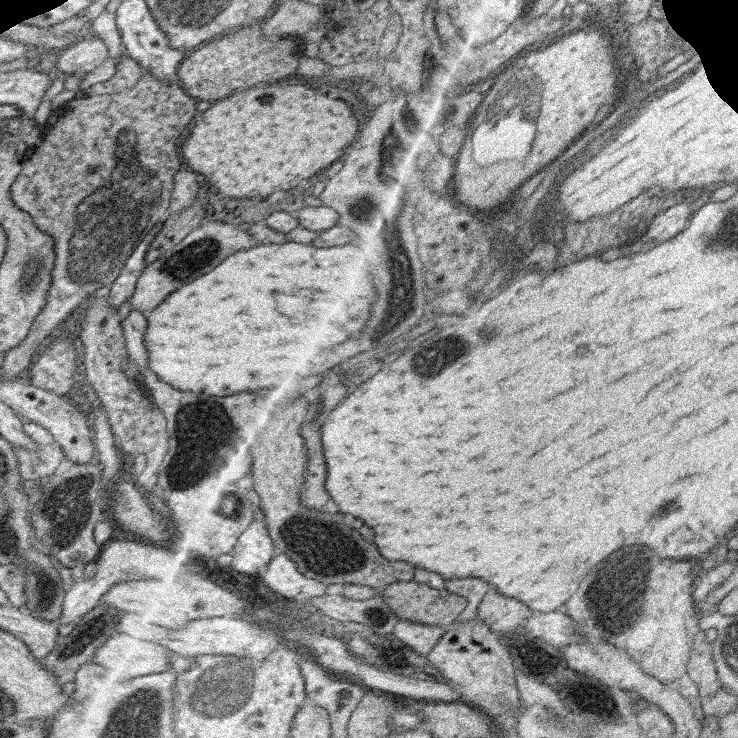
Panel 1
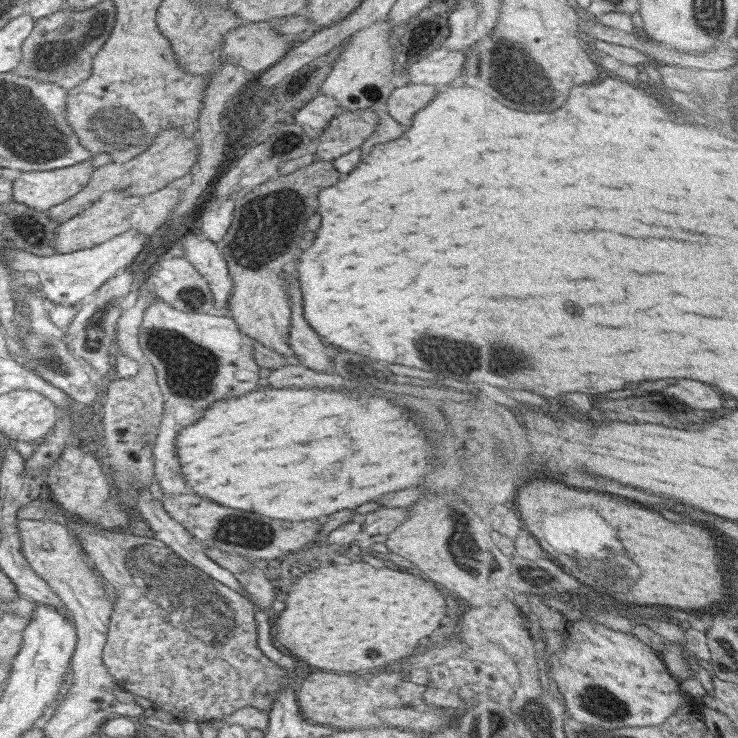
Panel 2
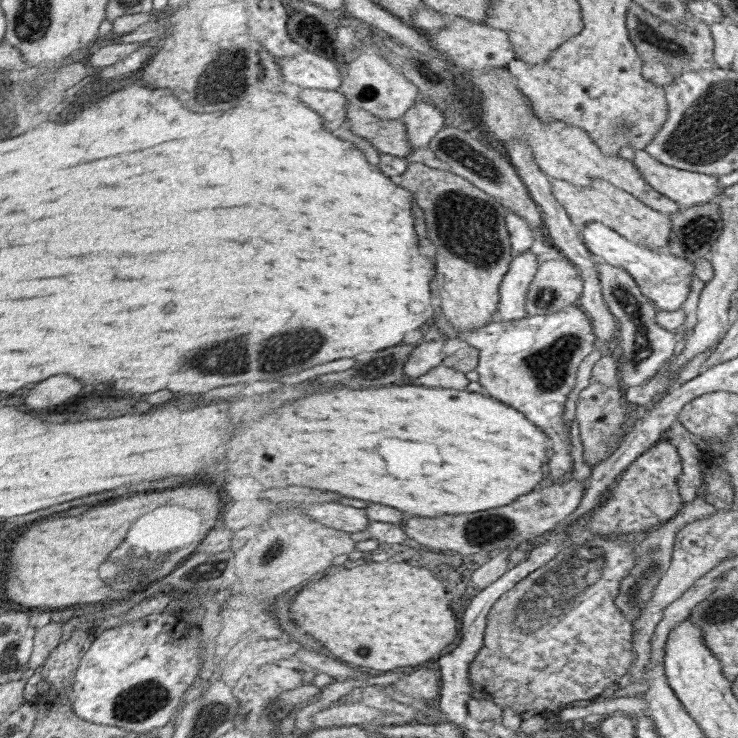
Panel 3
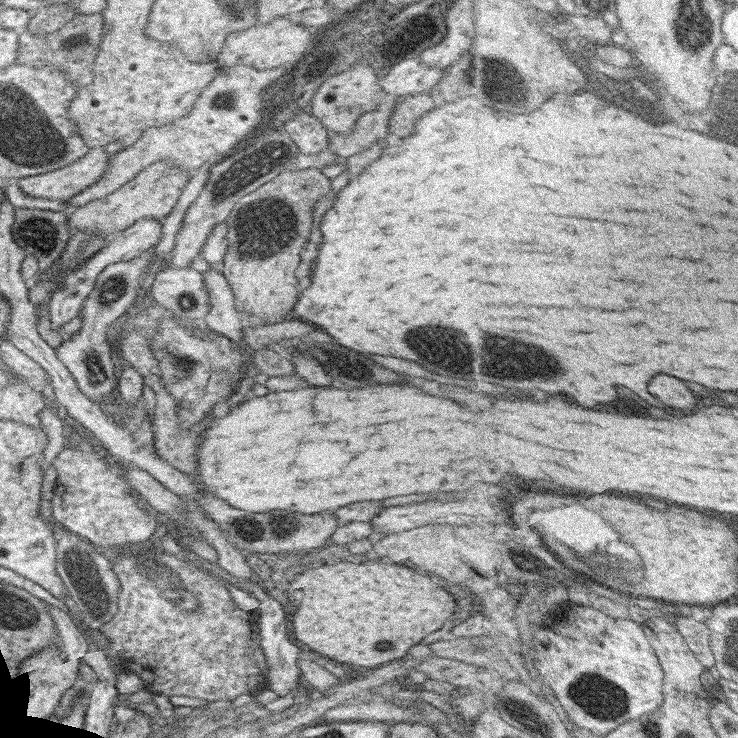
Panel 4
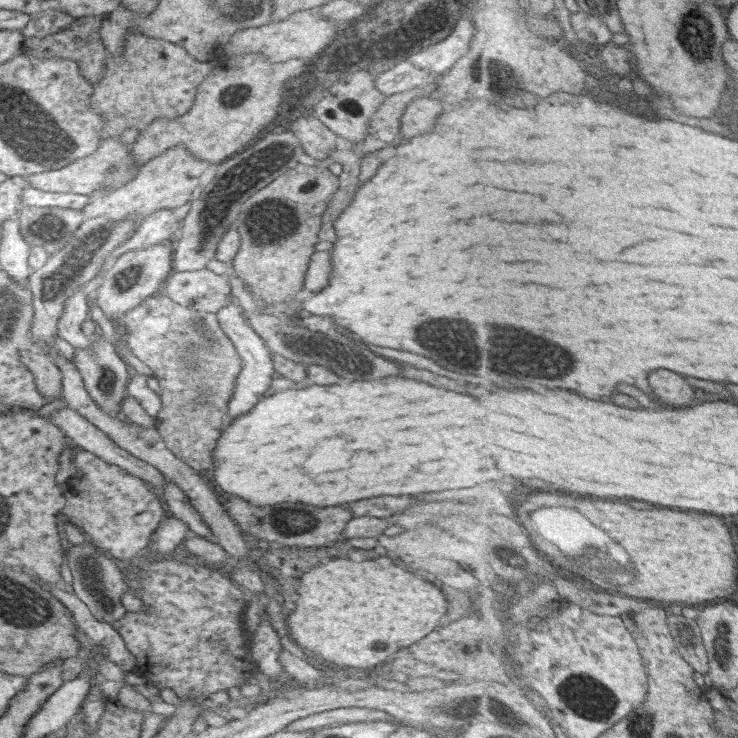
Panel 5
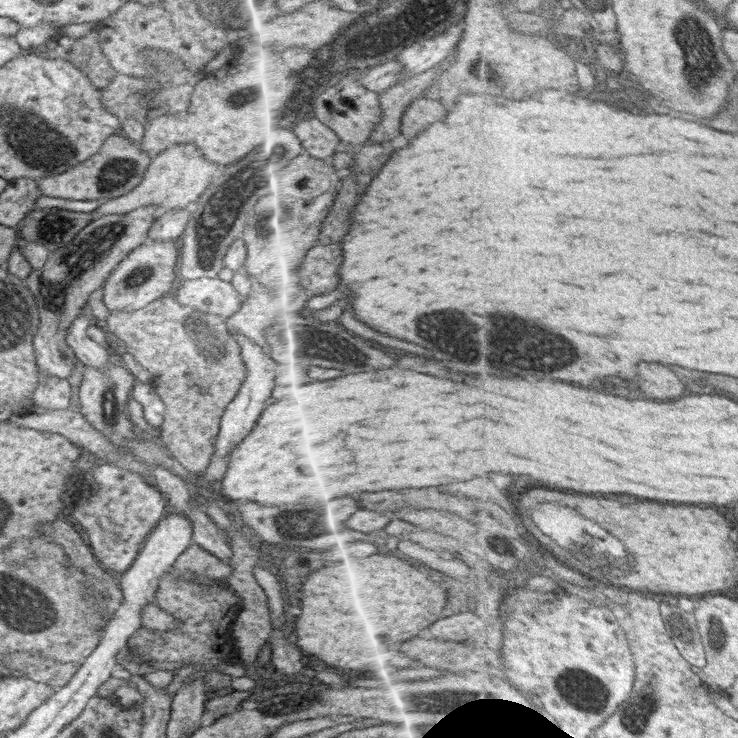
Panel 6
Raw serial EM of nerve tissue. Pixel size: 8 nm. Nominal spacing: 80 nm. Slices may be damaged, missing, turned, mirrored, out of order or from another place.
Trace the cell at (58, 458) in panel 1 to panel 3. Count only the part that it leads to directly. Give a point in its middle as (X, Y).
(714, 415)

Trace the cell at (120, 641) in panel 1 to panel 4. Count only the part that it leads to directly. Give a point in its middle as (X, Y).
(65, 183)

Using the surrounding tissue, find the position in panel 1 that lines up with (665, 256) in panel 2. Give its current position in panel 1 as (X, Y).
(683, 369)

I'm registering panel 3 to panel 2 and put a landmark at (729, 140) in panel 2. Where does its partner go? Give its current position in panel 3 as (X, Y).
(8, 140)

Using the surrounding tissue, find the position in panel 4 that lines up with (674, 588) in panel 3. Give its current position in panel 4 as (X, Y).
(56, 591)

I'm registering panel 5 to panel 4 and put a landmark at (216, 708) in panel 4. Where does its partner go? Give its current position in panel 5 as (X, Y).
(209, 711)

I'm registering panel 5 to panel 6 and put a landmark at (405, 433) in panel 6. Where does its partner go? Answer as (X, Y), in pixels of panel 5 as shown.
(406, 438)

